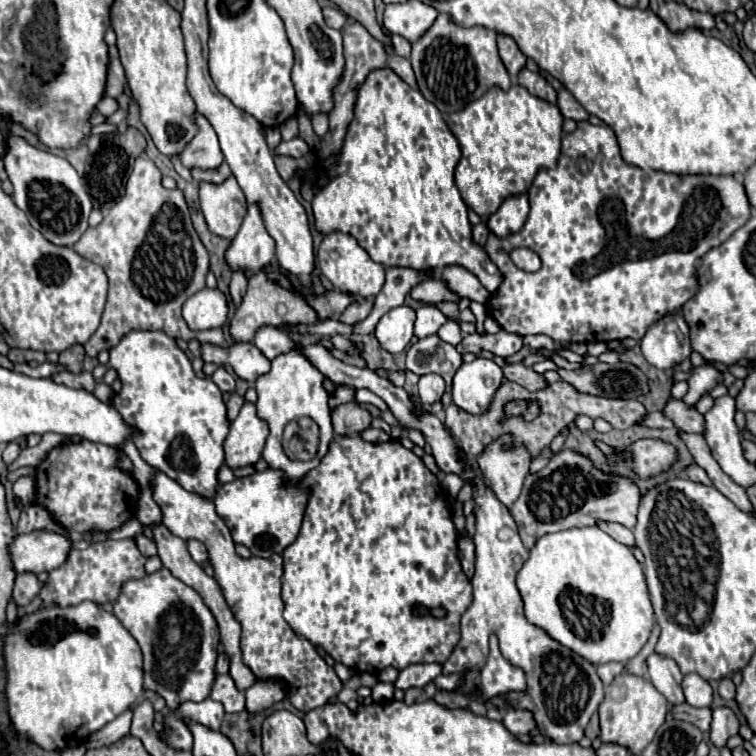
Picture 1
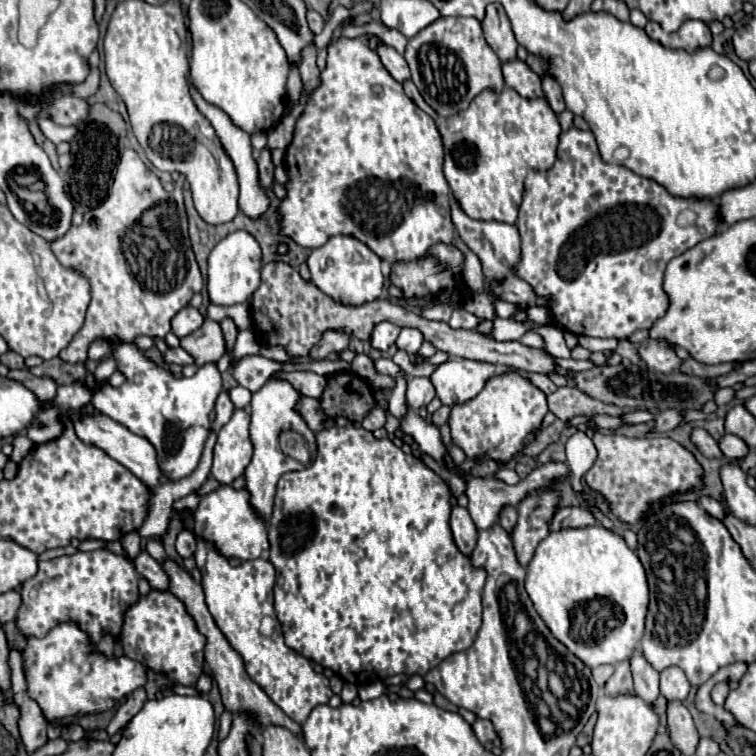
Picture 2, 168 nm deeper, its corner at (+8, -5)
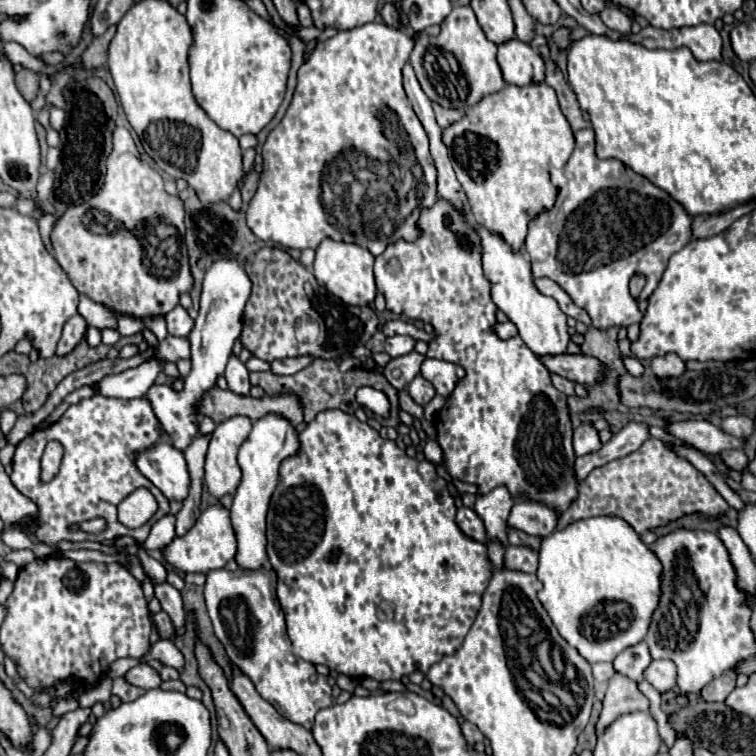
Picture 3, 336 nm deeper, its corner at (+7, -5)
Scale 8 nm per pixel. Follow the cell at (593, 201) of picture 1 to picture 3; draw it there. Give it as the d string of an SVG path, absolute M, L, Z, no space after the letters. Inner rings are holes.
M591 128L577 130L577 132L575 132L575 142L577 142L577 144L575 144L575 150L573 150L571 158L567 160L567 164L565 164L559 172L553 172L553 182L559 186L557 202L555 202L553 210L549 210L549 212L537 216L537 218L531 222L529 234L527 234L527 240L525 240L525 250L527 250L529 256L531 256L533 276L535 276L535 278L547 276L547 278L555 280L555 282L573 298L573 302L575 302L577 306L581 306L581 308L585 308L585 310L589 312L593 326L597 326L599 330L605 330L605 328L611 328L611 326L631 326L631 324L641 322L643 314L641 314L641 310L639 310L637 298L633 298L633 296L629 294L629 280L631 280L635 274L643 274L643 276L647 278L647 284L645 284L645 288L643 288L641 294L639 294L639 300L647 300L647 298L653 294L653 290L657 288L657 284L659 284L659 280L661 280L661 276L663 276L663 272L665 272L665 266L667 266L669 256L671 256L673 252L681 250L681 248L691 240L691 220L693 220L693 218L691 218L691 216L683 210L683 206L681 206L679 202L675 202L665 190L657 188L655 184L651 184L651 182L649 182L647 178L643 178L641 174L637 174L637 172L633 172L631 168L627 168L623 162L619 162L619 160L599 160L597 154L595 154L595 132L593 132Z

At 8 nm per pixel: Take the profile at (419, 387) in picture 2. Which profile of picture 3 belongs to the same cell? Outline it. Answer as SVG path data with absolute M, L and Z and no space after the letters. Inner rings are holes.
M415 376L415 380L407 386L407 392L419 406L425 406L437 394L433 384L427 382L423 376Z

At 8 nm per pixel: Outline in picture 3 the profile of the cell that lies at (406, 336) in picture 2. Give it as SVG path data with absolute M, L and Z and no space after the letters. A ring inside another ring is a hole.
M391 336L385 340L385 352L391 358L409 354L413 350L413 346L415 346L415 340L411 336Z

